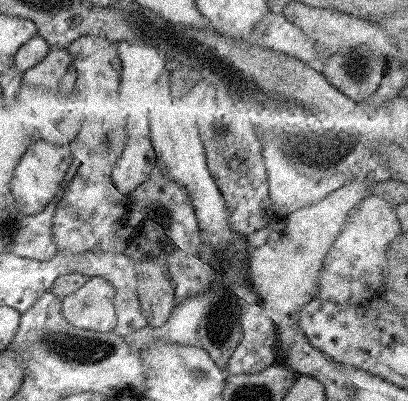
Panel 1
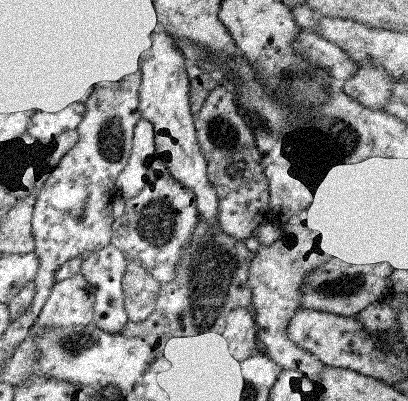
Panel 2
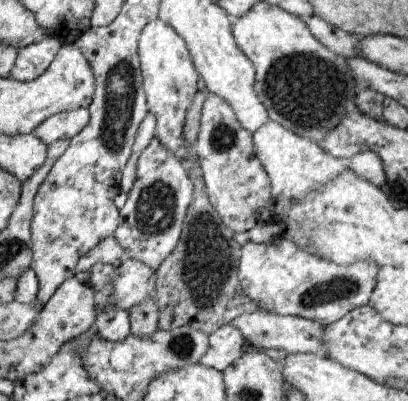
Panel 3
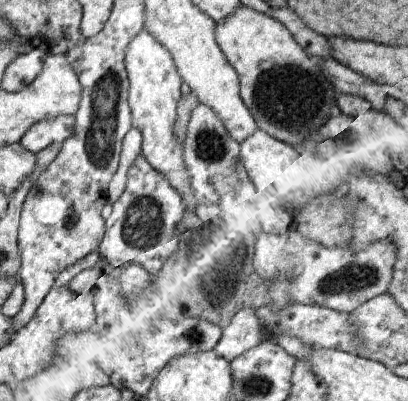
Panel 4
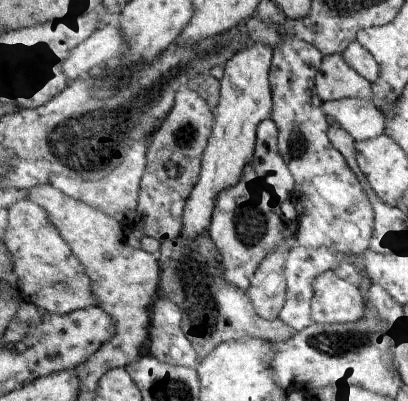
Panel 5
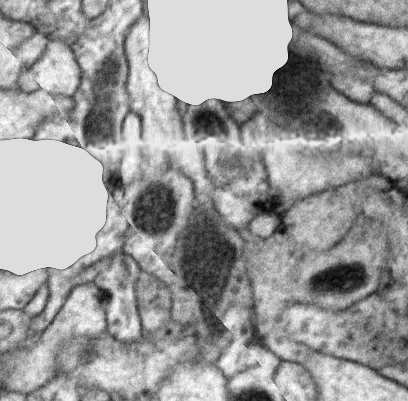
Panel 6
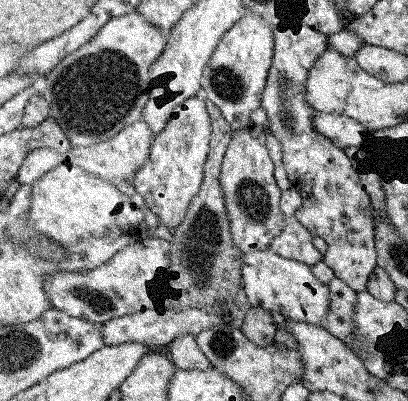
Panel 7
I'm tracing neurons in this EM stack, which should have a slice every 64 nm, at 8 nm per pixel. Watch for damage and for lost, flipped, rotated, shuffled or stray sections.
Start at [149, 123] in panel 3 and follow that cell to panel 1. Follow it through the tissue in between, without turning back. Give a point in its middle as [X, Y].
[138, 161]

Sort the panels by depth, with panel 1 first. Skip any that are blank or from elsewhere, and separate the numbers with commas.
1, 5, 2, 6, 4, 3, 7

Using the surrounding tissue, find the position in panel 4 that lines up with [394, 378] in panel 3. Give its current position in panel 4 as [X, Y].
[407, 368]

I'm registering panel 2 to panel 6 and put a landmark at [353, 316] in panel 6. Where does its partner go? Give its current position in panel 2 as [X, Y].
[354, 324]

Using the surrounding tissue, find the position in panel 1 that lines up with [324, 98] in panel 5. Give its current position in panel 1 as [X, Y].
[66, 95]

